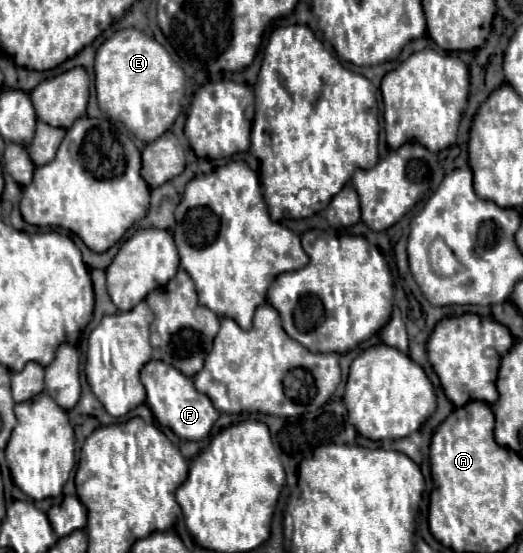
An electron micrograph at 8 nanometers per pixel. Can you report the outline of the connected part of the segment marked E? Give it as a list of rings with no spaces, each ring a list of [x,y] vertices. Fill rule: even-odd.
[[[122,29],[106,39],[96,53],[96,93],[100,109],[114,121],[122,123],[140,141],[154,141],[166,133],[180,113],[180,95],[184,97],[184,71],[172,61],[168,51],[154,39],[138,29]]]

